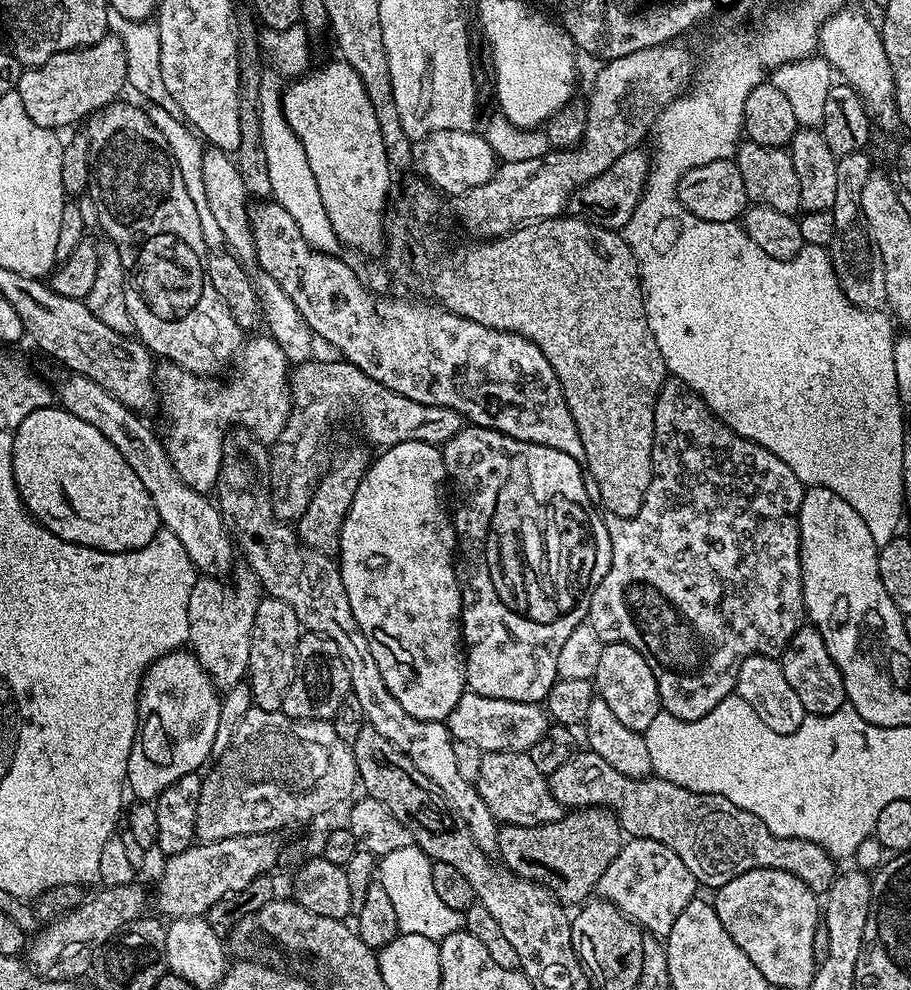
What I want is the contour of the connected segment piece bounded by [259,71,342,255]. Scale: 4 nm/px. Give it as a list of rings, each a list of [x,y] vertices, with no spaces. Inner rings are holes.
[[[267,71],[263,75],[262,89],[260,90],[260,130],[261,142],[266,153],[268,163],[268,176],[273,198],[276,203],[289,211],[290,216],[298,223],[302,236],[306,242],[319,252],[339,255],[342,245],[330,222],[329,215],[322,203],[321,190],[314,179],[314,172],[310,168],[310,162],[306,159],[306,152],[302,142],[294,134],[292,127],[285,122],[283,108],[283,91],[281,90],[278,76],[274,72]]]

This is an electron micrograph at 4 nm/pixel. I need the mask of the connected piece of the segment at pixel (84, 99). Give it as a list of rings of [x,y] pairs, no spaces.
[[[109,34],[97,44],[75,48],[73,52],[54,54],[54,58],[37,68],[24,68],[16,91],[20,93],[22,106],[26,106],[26,114],[30,114],[38,126],[61,130],[113,103],[119,97],[116,95],[125,91],[127,83],[126,50],[119,37]]]

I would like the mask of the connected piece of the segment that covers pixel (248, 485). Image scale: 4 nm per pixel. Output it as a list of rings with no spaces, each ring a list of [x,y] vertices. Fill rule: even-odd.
[[[236,426],[225,435],[220,477],[216,479],[214,492],[220,495],[220,515],[224,517],[239,551],[240,548],[244,551],[252,567],[249,568],[251,575],[259,580],[261,589],[267,595],[286,602],[286,606],[298,614],[301,625],[309,633],[324,636],[338,646],[350,674],[351,695],[358,698],[367,727],[378,730],[386,742],[394,742],[394,746],[398,746],[398,750],[414,762],[419,772],[426,774],[433,789],[439,792],[440,788],[443,803],[468,829],[481,850],[495,853],[498,822],[490,814],[486,802],[482,802],[482,794],[478,794],[475,784],[466,782],[458,771],[454,740],[447,723],[419,720],[406,714],[406,710],[398,706],[398,698],[386,690],[386,682],[382,682],[382,674],[378,671],[378,662],[374,662],[374,654],[370,654],[370,646],[358,622],[354,622],[354,610],[350,610],[350,598],[346,598],[346,586],[342,586],[339,563],[329,553],[307,548],[301,542],[297,529],[281,520],[273,510],[270,484],[266,479],[269,463],[269,449],[248,429]]]

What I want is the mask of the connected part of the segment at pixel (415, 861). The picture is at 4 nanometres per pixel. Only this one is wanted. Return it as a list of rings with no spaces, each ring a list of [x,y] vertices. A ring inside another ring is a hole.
[[[415,843],[402,846],[402,850],[394,850],[391,854],[379,857],[378,883],[386,890],[390,902],[394,906],[394,915],[398,917],[398,926],[406,934],[422,934],[437,942],[445,940],[450,934],[461,931],[461,913],[450,910],[442,898],[438,898],[434,890],[432,865],[434,861]]]

